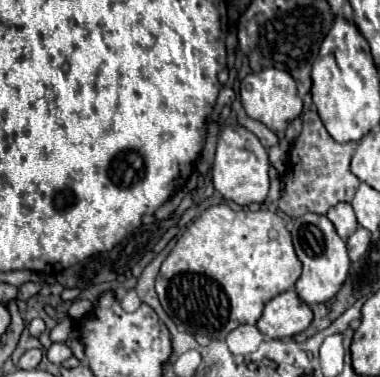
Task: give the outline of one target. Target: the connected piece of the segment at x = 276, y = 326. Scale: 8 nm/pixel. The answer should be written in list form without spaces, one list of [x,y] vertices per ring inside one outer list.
[[[287,290],[267,302],[261,320],[257,322],[257,328],[269,338],[283,340],[287,336],[303,332],[311,322],[311,306],[301,302],[295,290]]]

